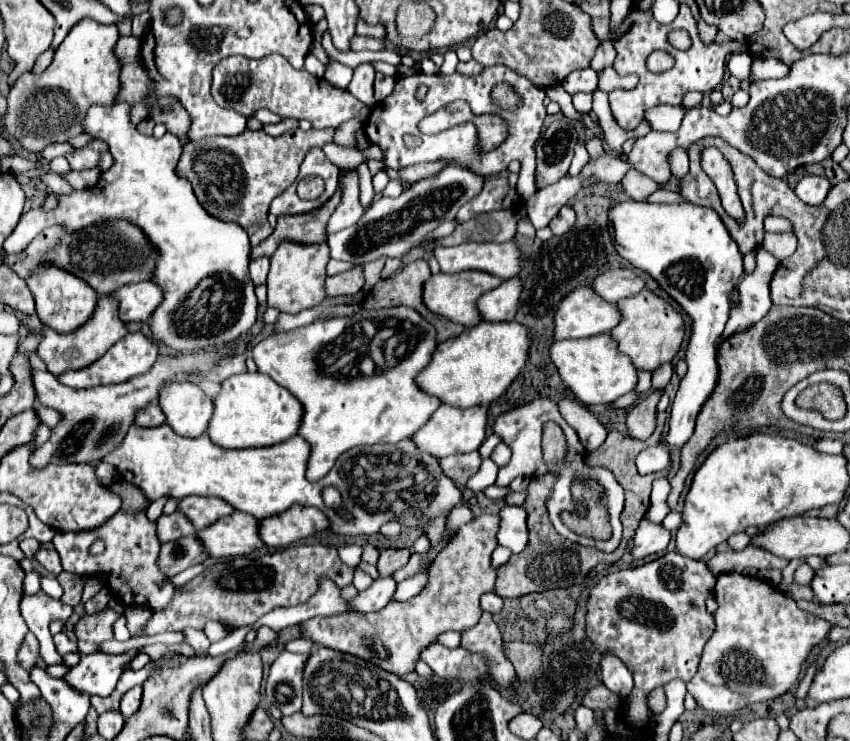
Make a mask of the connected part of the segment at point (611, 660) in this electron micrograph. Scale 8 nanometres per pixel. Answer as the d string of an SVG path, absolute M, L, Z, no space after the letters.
M602 654L602 682L608 690L618 694L620 698L626 698L632 690L632 674L628 672L622 662L612 654Z

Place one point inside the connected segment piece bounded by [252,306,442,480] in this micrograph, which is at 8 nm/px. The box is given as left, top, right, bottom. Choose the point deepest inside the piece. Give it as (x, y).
(320, 363)

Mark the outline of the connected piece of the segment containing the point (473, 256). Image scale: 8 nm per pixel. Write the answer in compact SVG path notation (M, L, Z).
M516 240L494 244L494 242L466 242L450 248L436 248L434 258L442 272L454 274L462 270L482 270L502 280L514 278L522 268L522 252Z

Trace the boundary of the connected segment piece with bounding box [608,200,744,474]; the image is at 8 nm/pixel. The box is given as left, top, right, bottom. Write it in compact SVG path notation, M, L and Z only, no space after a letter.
M626 200L616 204L608 212L612 226L614 226L614 242L616 248L624 248L626 254L622 254L632 266L646 270L692 318L692 338L688 344L686 352L686 362L688 362L688 372L684 380L680 382L680 390L672 402L672 416L670 416L670 430L666 438L658 446L650 446L644 452L638 454L636 466L640 474L650 474L650 472L664 472L670 466L670 452L674 448L682 448L692 432L694 432L694 420L698 414L698 408L702 408L702 402L706 402L710 390L716 386L718 378L718 364L716 364L716 342L722 336L724 324L728 320L730 312L730 292L738 286L740 276L744 274L742 266L742 254L738 250L738 244L734 238L728 234L724 222L720 220L718 212L712 208L696 206L696 204L650 204L650 202L634 202Z

